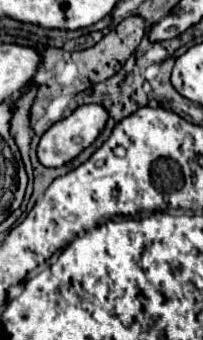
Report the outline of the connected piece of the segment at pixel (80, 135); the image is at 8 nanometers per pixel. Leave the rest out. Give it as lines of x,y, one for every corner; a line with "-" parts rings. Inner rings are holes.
87,104
87,106
79,106
77,110
73,110
67,118
61,118
59,122
55,122
39,140
37,146
37,158
43,166
47,168
57,168
67,164
69,160
73,160
75,156
79,156
87,146
93,144
93,140
99,136
99,132
103,130
107,122
107,110
101,104

